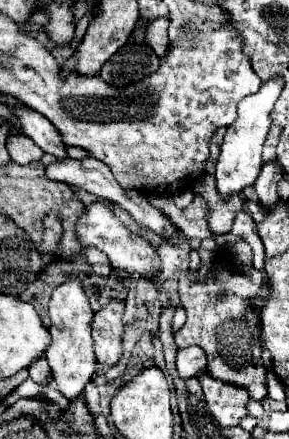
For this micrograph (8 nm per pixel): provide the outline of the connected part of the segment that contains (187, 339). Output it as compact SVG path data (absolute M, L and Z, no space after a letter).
M214 265L204 281L196 281L196 271L180 273L178 293L180 305L186 309L186 323L174 333L178 347L198 345L208 357L206 371L222 383L238 383L250 391L250 397L262 401L266 397L266 367L262 363L260 339L260 311L270 297L272 285L266 271L236 269L232 265Z

